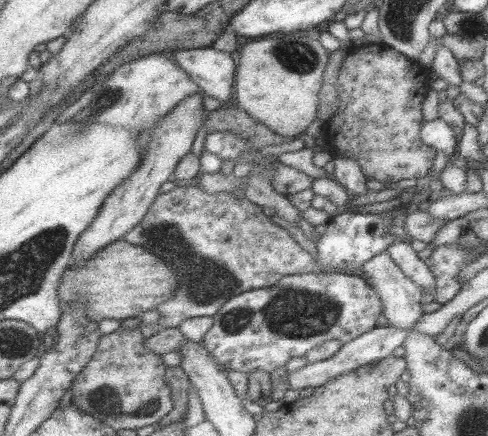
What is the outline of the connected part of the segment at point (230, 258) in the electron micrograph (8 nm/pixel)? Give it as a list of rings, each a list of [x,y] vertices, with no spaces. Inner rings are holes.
[[[177,184],[174,189],[161,193],[144,221],[123,240],[144,246],[148,251],[160,255],[180,275],[180,286],[176,288],[176,294],[158,306],[158,311],[162,313],[159,321],[162,330],[178,327],[182,321],[192,317],[214,317],[236,295],[255,289],[271,288],[286,276],[319,272],[314,255],[302,249],[287,228],[273,223],[271,216],[261,205],[244,196],[236,198],[226,191],[209,194],[198,185]]]

